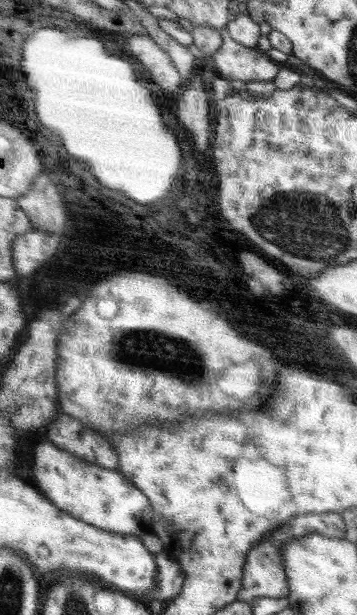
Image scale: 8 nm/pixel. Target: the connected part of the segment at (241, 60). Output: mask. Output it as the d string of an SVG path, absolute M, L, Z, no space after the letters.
M227 28L220 30L223 39L222 46L212 55L204 55L193 44L188 51L204 63L207 58L214 62L218 76L231 80L250 81L275 81L278 71L281 69L278 63L272 60L268 54L257 48L248 48L230 38Z

